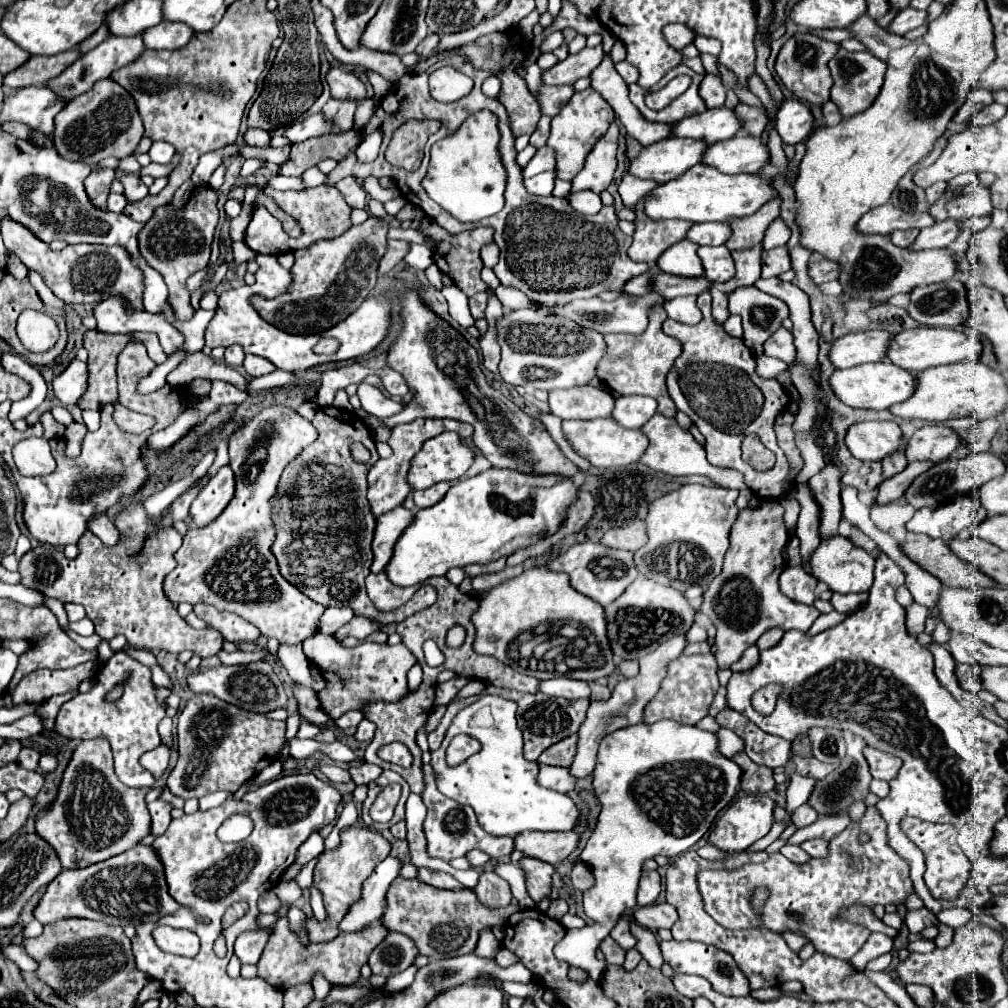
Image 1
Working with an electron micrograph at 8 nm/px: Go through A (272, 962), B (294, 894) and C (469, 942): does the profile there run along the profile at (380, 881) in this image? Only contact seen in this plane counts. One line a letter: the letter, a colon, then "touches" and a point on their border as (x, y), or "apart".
A: touches (363, 927)
B: apart
C: touches (386, 895)

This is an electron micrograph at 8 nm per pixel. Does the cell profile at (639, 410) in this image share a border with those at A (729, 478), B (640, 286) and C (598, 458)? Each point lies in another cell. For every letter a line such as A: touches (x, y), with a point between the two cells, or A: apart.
A: touches (649, 419)
B: apart
C: touches (623, 425)

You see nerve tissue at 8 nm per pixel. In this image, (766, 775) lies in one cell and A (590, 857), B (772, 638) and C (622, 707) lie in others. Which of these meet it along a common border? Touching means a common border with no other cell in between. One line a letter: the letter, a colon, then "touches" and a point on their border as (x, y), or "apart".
A: touches (741, 772)
B: apart
C: apart

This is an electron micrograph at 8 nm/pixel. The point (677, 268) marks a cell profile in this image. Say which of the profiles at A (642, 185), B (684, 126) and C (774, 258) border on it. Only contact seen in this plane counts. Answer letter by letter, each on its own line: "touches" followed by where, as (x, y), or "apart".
A: apart
B: apart
C: apart

